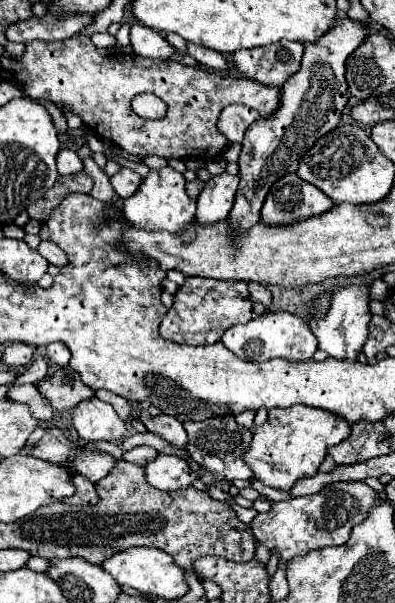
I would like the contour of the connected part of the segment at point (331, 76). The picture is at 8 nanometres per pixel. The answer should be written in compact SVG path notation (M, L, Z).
M343 18L337 20L335 26L323 38L319 38L319 42L305 44L301 70L299 74L293 74L281 88L279 108L271 116L253 122L243 138L243 148L237 160L241 182L233 210L227 218L229 232L243 234L249 230L249 226L257 224L269 188L283 174L297 172L303 154L341 122L341 112L349 100L345 82L345 60L367 34L367 26Z

